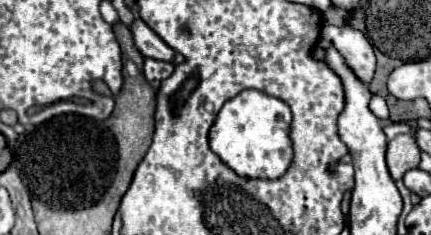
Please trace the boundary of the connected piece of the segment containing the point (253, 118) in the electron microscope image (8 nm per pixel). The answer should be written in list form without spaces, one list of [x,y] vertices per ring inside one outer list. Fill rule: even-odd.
[[[244,90],[222,106],[218,118],[210,130],[210,148],[244,178],[280,178],[292,162],[290,142],[290,108],[272,96],[258,90]]]

